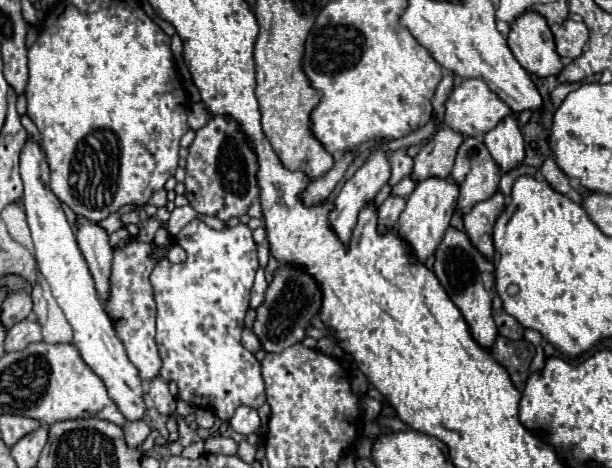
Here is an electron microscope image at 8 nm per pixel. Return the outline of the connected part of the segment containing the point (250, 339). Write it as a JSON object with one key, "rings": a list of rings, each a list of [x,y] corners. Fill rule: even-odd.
{"rings":[[[245,328],[243,330],[243,336],[241,336],[241,344],[249,350],[249,352],[257,352],[261,350],[261,344],[259,344],[259,338],[251,332],[251,328]]]}

